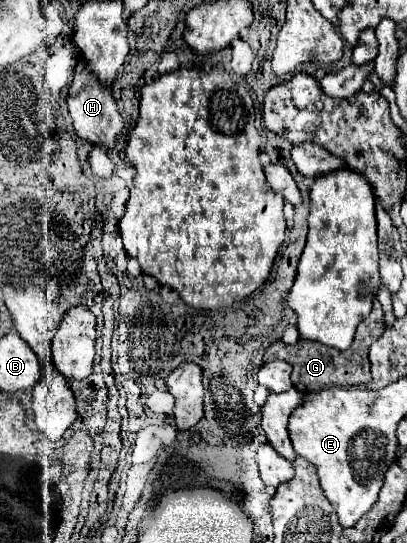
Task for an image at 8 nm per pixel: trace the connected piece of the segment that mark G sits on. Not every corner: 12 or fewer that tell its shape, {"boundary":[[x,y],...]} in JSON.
{"boundary":[[382,307],[358,325],[354,349],[274,341],[264,363],[292,365],[302,393],[366,385],[368,343],[384,331]]}

